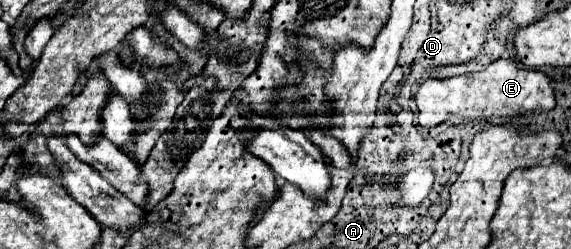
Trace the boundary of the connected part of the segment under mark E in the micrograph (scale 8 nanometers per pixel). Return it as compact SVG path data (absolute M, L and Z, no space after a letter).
M496 59L486 69L470 73L468 77L448 77L448 79L428 79L420 85L416 93L418 121L424 127L434 127L452 117L468 121L514 121L518 113L534 109L552 109L554 107L554 89L552 79L538 69L518 67L512 59Z

